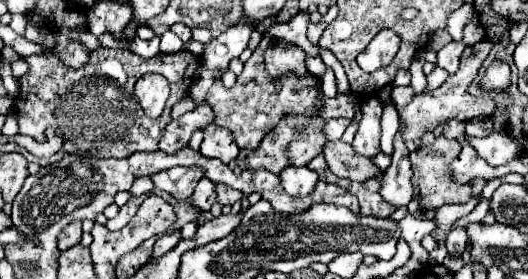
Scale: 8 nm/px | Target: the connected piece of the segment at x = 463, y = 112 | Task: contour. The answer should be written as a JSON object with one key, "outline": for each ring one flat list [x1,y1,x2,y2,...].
{"outline":[[482,40,474,46,468,46,460,56,458,72,452,74,440,88,436,88,432,92,426,92,426,94,420,94,420,96,414,96,410,104,406,104,402,108,396,108,398,116,400,116,400,132,402,132,404,142,406,140,420,140,426,132,434,132,444,120,450,120,450,118,468,122,472,118,490,118,494,114,496,104,490,96,476,98,476,96,468,94,468,86,476,78,476,74,478,74,482,62,486,60,486,56,490,54,490,48,492,48,490,40]]}

